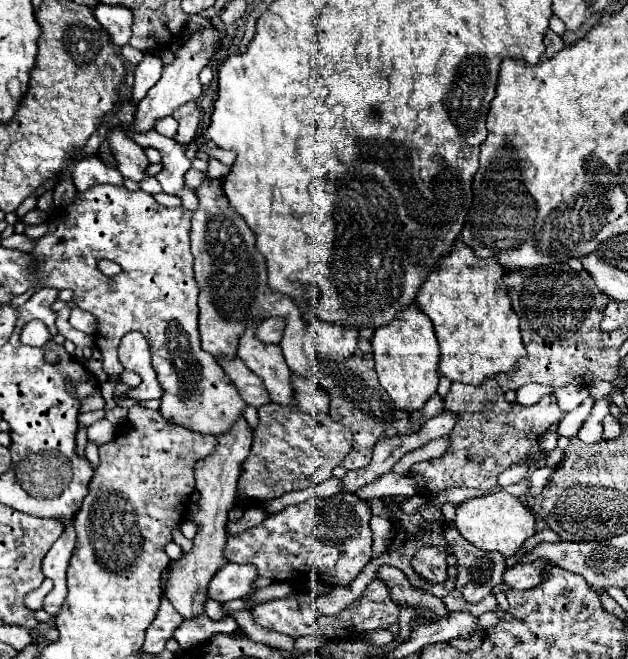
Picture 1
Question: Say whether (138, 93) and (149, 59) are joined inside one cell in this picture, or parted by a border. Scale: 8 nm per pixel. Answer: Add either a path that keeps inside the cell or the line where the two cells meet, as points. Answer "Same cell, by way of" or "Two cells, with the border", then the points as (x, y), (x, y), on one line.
Same cell, by way of (148, 77)

